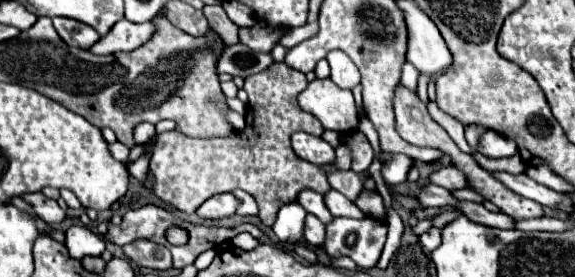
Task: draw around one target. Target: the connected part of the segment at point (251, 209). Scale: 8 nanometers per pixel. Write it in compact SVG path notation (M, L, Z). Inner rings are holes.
M235 191L233 195L239 199L237 215L241 215L241 217L245 217L245 215L257 215L257 203L255 203L255 199L253 199L249 193L245 193L245 191Z

